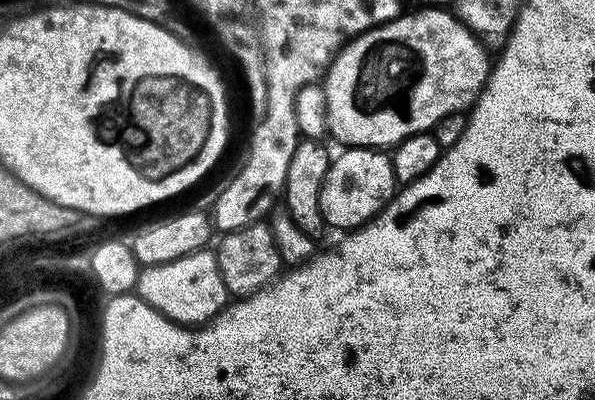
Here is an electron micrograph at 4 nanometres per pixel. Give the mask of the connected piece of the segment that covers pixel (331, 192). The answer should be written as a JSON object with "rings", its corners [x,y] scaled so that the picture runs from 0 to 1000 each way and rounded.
{"rings":[[[580,365],[573,378],[578,378],[573,388],[556,390],[545,433],[545,458],[538,465],[538,533],[546,560],[558,558],[551,563],[573,560],[578,548],[573,538],[580,523],[580,545],[588,553],[632,535],[669,458],[657,395],[644,375]]]}

